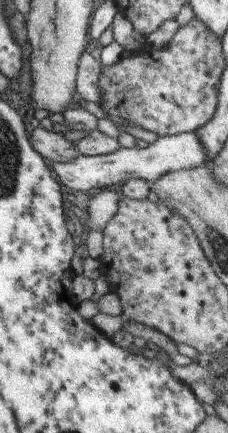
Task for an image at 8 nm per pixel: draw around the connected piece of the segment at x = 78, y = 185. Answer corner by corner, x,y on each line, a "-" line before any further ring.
191,132
177,133
166,137
157,137
151,145
138,144
131,149
120,148
113,153
97,156
83,156
80,154
71,161
61,161
48,164
53,178
65,190
65,193
89,191
89,189
103,189
129,179
141,179
147,184
154,183
163,173
178,171
179,169
193,169
208,165
205,159
205,149
199,143
199,137

